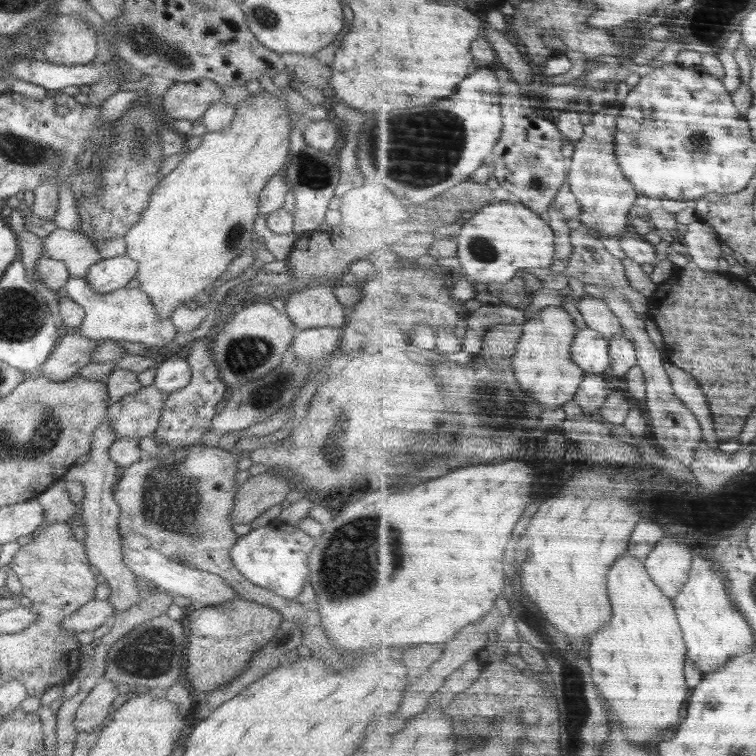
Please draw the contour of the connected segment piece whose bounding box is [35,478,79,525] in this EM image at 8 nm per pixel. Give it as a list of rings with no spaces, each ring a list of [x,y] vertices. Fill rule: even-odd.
[[[59,479],[35,497],[44,510],[46,524],[69,523],[79,515],[79,505],[72,503],[66,481]]]

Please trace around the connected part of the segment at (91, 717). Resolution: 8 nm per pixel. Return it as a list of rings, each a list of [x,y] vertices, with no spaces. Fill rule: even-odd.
[[[104,679],[98,682],[75,712],[76,731],[93,734],[96,727],[102,727],[111,715],[112,702],[118,696],[117,685],[114,682]]]

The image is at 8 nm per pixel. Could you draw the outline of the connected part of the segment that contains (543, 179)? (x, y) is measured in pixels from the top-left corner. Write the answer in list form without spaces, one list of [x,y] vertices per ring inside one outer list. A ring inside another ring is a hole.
[[[506,94],[503,100],[504,106],[504,118],[508,120],[506,128],[504,128],[504,136],[496,148],[496,174],[498,174],[498,180],[500,184],[512,192],[512,202],[522,202],[522,204],[528,204],[530,208],[536,208],[536,212],[544,213],[548,210],[552,210],[550,206],[554,204],[560,188],[564,186],[567,182],[570,172],[570,162],[566,162],[566,157],[562,153],[562,148],[564,148],[564,136],[560,132],[560,128],[556,126],[556,118],[554,122],[550,122],[553,117],[540,118],[536,114],[536,105],[533,102],[531,95],[526,94],[526,96],[514,96],[514,94]]]

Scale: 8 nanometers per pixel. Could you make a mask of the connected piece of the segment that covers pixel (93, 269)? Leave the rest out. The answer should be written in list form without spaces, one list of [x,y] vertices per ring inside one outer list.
[[[120,256],[116,259],[101,259],[92,264],[85,278],[94,292],[106,294],[106,292],[124,288],[135,278],[136,271],[138,271],[138,264],[135,261],[126,256]]]

